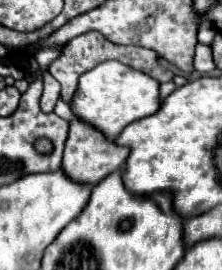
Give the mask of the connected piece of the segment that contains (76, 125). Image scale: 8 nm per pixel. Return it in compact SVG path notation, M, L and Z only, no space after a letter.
M58 100L54 112L60 118L70 122L70 132L68 132L68 140L66 140L66 148L64 148L64 158L62 158L62 170L66 172L66 176L70 176L70 180L78 180L78 184L94 184L96 186L100 180L104 180L108 174L112 174L126 162L130 150L126 146L118 146L118 144L106 140L102 136L102 132L94 130L92 126L82 124L82 120L72 116L70 106L64 100Z

